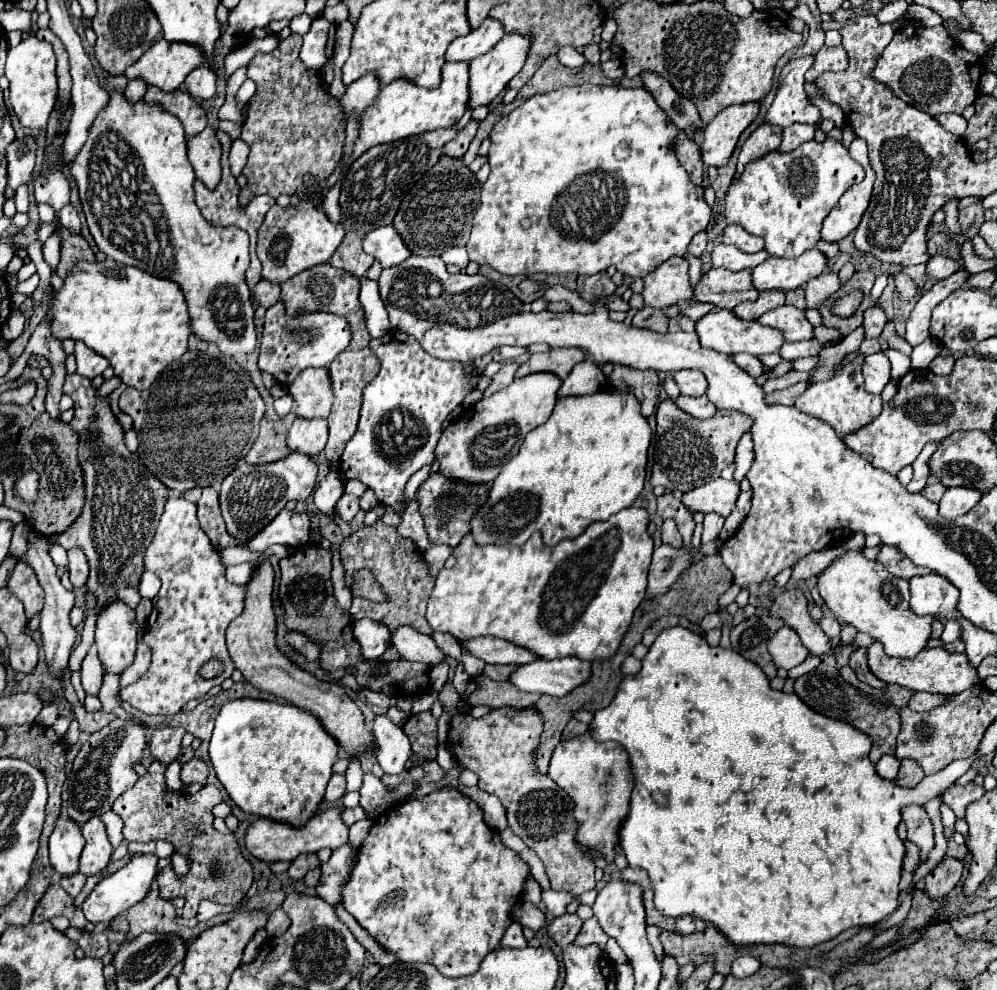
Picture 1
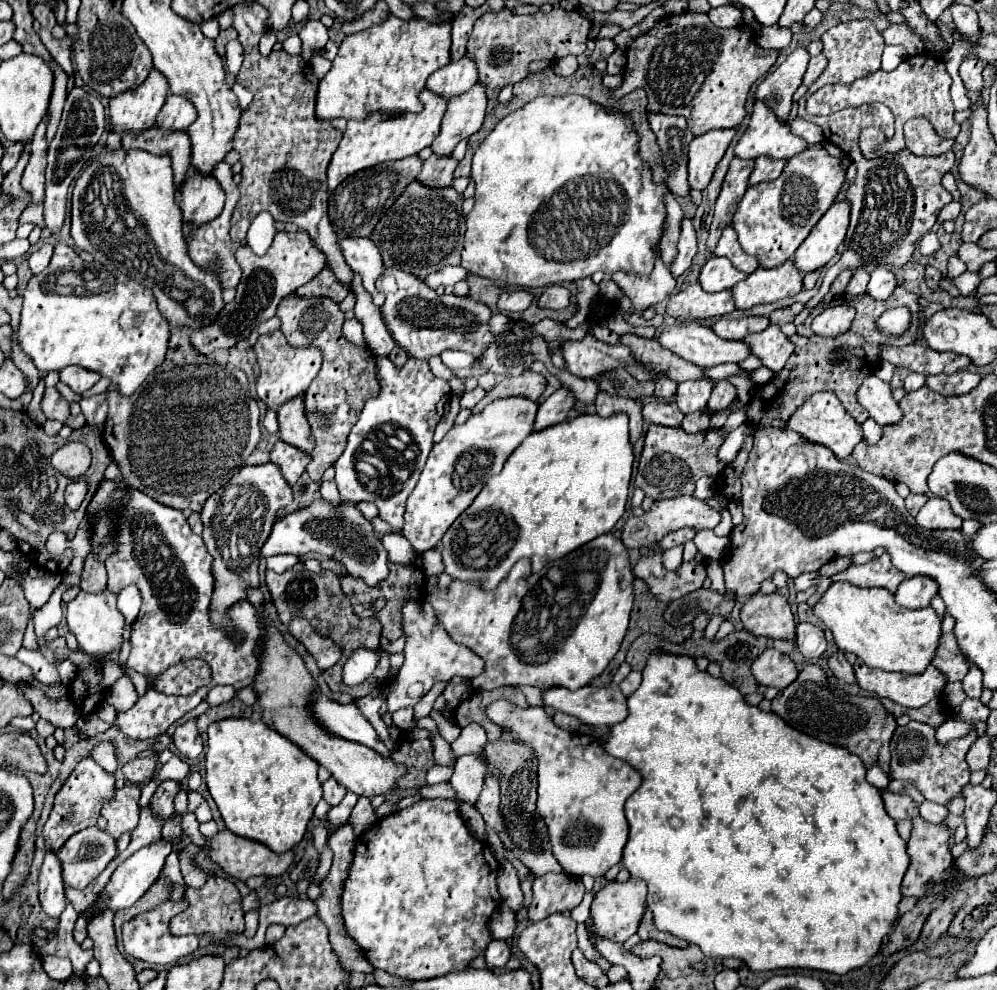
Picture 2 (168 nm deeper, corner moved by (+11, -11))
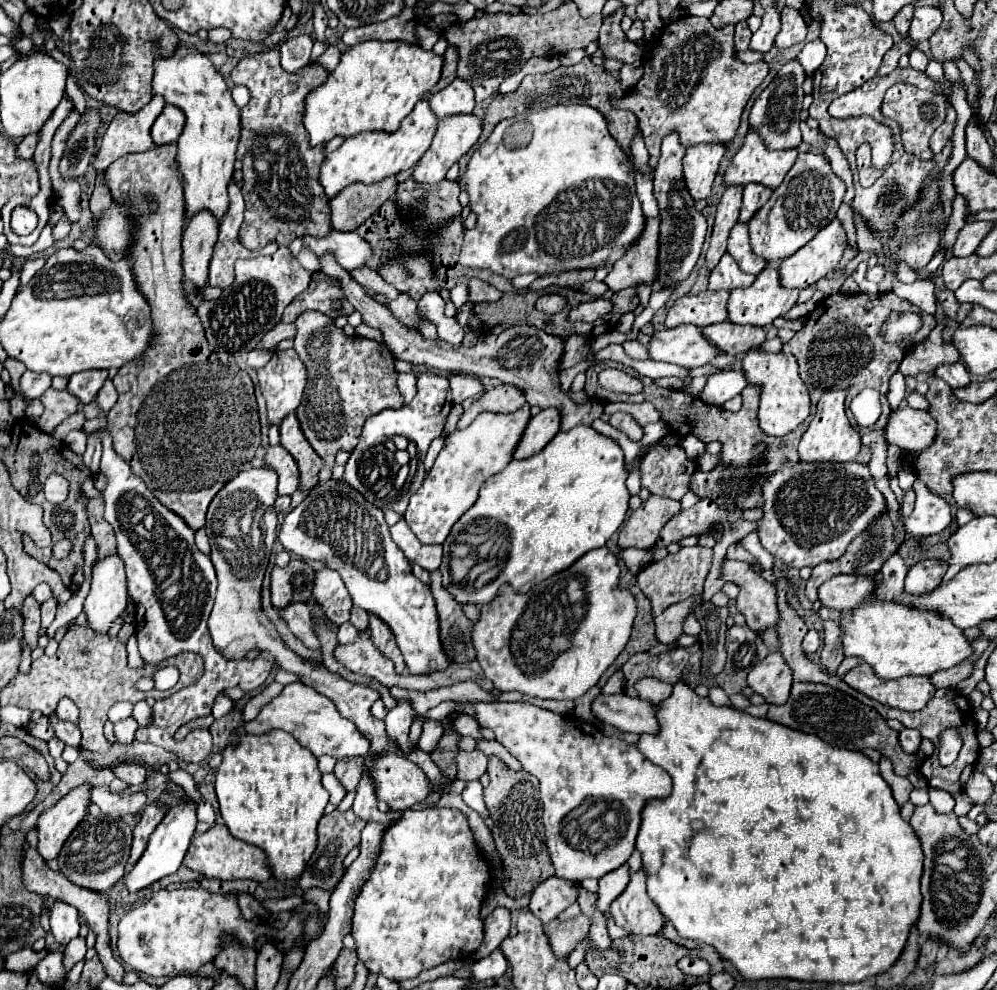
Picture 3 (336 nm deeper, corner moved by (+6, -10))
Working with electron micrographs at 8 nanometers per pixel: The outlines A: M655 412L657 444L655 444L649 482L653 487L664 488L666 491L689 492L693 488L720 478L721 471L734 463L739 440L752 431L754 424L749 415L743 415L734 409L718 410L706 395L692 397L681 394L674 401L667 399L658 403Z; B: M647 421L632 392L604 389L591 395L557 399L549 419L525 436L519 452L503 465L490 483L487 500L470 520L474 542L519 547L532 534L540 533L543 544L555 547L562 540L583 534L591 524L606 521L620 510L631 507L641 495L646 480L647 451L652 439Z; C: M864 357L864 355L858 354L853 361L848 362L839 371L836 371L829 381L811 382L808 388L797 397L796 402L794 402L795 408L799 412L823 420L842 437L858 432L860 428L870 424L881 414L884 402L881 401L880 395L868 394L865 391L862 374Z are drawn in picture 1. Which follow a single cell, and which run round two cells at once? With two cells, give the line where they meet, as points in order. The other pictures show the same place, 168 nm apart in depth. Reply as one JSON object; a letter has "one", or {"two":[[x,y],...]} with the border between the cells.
{"A":{"two":[[674,401],[681,409],[700,419],[710,417],[716,412],[717,408]]},"B":"one","C":"one"}

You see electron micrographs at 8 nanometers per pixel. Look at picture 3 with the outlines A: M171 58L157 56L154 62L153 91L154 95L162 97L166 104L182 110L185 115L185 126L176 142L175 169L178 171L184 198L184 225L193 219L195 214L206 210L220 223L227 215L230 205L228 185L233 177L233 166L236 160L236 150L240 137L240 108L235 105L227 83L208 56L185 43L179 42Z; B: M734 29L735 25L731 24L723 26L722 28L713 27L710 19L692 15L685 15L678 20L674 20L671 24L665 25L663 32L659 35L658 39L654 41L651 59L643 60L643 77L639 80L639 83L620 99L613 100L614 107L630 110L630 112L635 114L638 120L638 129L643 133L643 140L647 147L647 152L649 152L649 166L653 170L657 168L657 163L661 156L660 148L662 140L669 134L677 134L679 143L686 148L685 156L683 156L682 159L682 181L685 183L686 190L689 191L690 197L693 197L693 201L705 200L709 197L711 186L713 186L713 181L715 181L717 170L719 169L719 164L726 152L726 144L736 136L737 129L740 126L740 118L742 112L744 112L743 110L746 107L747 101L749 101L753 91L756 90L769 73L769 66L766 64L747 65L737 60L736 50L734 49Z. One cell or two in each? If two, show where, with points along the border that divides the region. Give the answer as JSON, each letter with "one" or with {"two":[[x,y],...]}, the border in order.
{"A":"one","B":{"two":[[725,145],[700,143],[690,145],[686,149]]}}

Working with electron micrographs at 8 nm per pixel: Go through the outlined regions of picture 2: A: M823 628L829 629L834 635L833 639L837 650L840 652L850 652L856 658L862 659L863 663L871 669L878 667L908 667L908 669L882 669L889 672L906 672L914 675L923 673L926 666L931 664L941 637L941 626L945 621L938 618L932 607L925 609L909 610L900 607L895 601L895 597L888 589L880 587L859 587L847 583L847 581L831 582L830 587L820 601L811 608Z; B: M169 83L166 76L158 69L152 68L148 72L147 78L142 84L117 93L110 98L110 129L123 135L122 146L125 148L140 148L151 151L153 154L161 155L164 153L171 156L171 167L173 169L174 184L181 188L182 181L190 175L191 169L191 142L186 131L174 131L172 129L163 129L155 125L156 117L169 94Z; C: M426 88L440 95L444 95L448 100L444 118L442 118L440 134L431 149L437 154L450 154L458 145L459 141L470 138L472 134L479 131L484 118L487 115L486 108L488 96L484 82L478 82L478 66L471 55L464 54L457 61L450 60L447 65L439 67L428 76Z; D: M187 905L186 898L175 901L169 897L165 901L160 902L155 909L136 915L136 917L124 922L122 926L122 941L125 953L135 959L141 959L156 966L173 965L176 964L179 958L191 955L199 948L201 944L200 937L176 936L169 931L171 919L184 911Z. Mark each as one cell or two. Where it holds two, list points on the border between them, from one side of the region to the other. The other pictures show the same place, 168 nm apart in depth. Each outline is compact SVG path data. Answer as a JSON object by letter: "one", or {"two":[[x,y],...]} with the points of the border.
{"A":"one","B":{"two":[[154,124],[136,132],[129,131],[122,134]]},"C":{"two":[[477,82],[466,90],[453,95],[448,100]]},"D":"one"}

